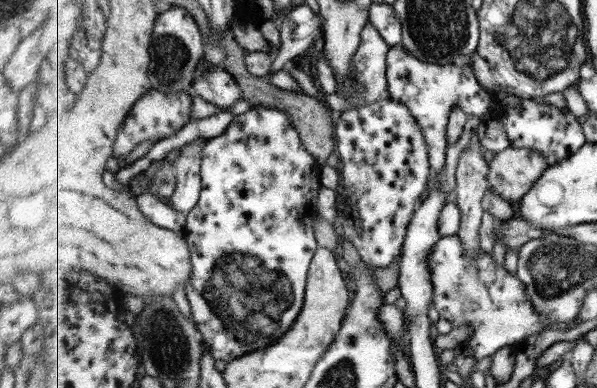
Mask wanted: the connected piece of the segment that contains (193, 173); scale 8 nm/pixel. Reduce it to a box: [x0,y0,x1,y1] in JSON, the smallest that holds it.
[168,139,208,214]

